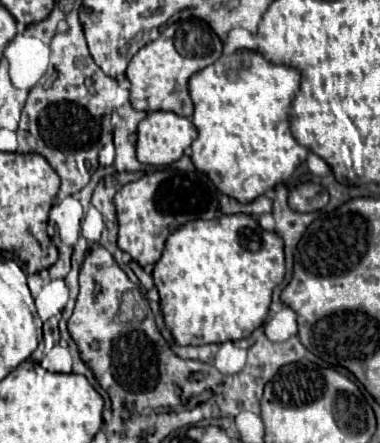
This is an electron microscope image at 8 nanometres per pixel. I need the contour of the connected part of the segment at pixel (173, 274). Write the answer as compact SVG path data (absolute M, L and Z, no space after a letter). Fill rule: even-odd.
M248 214L192 220L168 236L162 258L156 262L152 274L160 292L160 306L166 328L172 332L176 344L200 346L242 340L248 338L258 326L262 326L268 314L272 290L284 280L282 240L274 232L260 228L258 222Z

